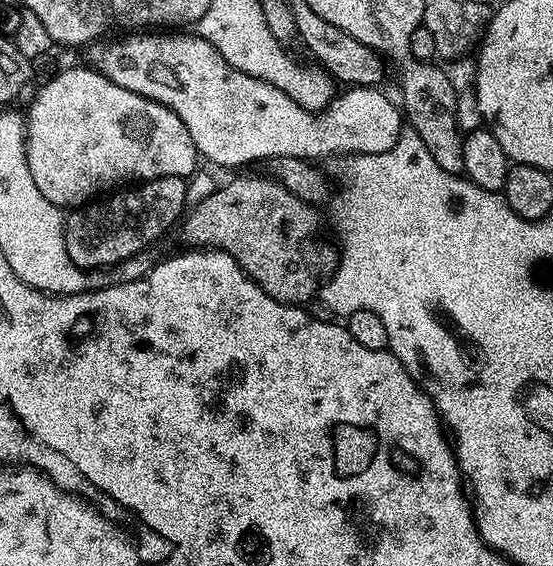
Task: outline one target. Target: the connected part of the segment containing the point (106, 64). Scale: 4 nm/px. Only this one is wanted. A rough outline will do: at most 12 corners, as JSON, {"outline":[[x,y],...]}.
{"outline":[[192,32],[87,61],[170,108],[216,166],[390,152],[402,110],[353,86],[317,111]]}

